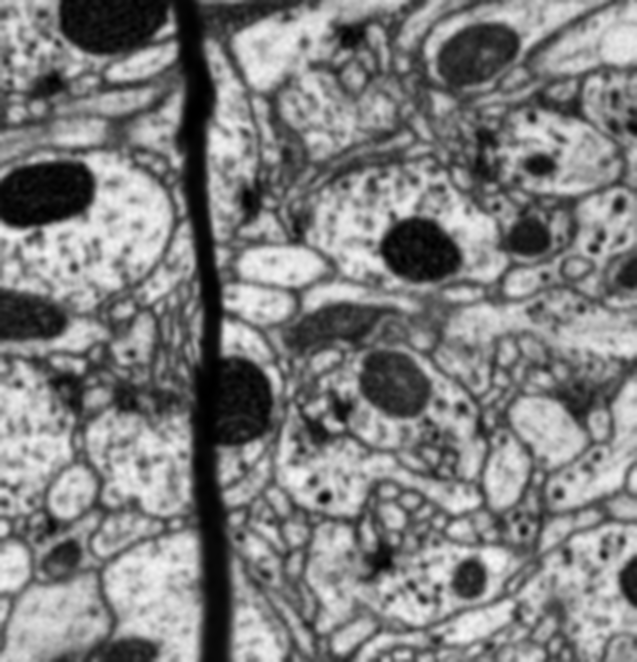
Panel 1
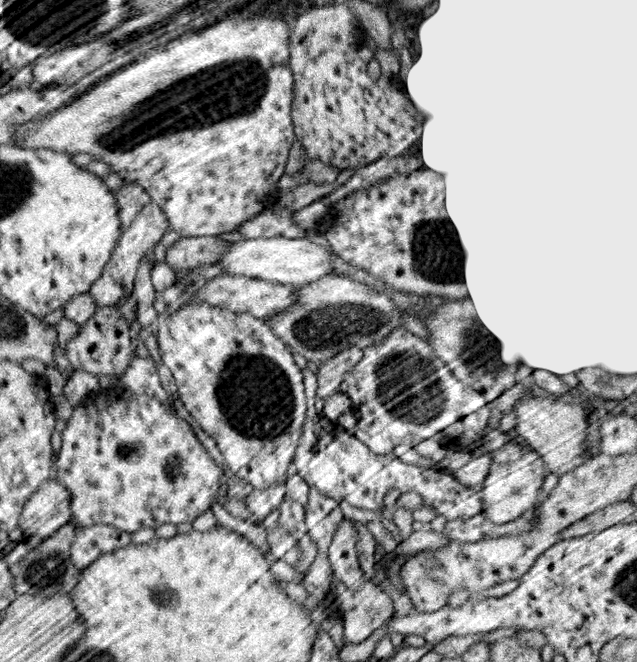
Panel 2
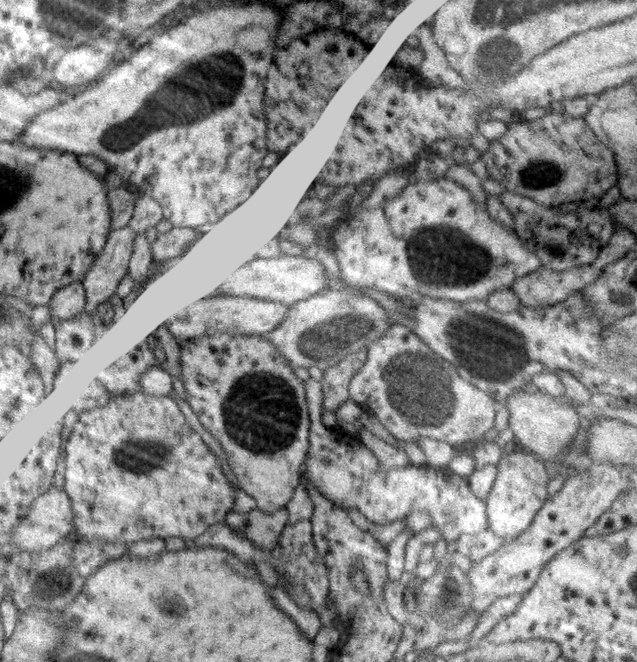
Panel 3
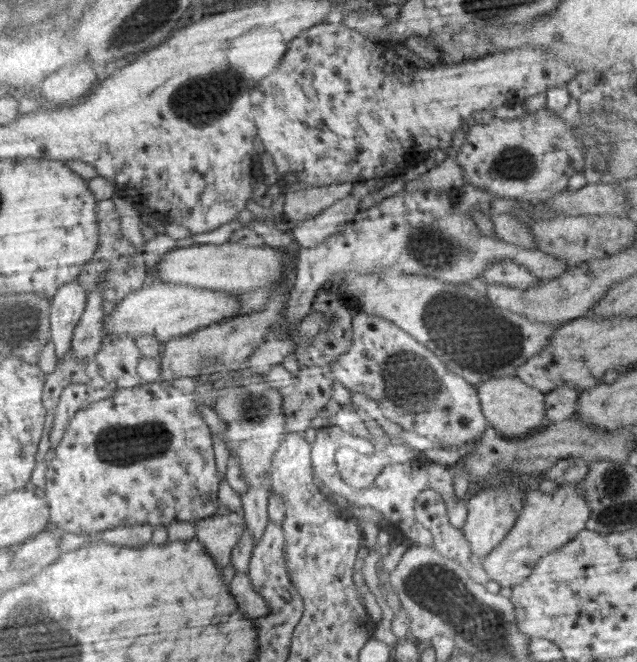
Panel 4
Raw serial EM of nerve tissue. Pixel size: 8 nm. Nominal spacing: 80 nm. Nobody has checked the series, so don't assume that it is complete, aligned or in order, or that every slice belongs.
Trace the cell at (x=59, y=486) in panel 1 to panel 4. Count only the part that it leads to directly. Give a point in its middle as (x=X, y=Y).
(x=8, y=522)

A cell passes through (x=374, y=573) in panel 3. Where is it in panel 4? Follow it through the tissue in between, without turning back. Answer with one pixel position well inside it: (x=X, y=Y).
(x=322, y=541)

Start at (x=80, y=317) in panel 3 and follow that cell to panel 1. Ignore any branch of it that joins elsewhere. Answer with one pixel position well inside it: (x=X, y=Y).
(x=139, y=346)

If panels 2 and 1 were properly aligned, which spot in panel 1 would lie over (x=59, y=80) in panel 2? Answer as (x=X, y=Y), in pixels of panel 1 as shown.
(x=118, y=82)

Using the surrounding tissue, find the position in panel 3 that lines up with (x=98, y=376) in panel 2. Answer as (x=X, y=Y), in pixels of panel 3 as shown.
(x=108, y=382)

